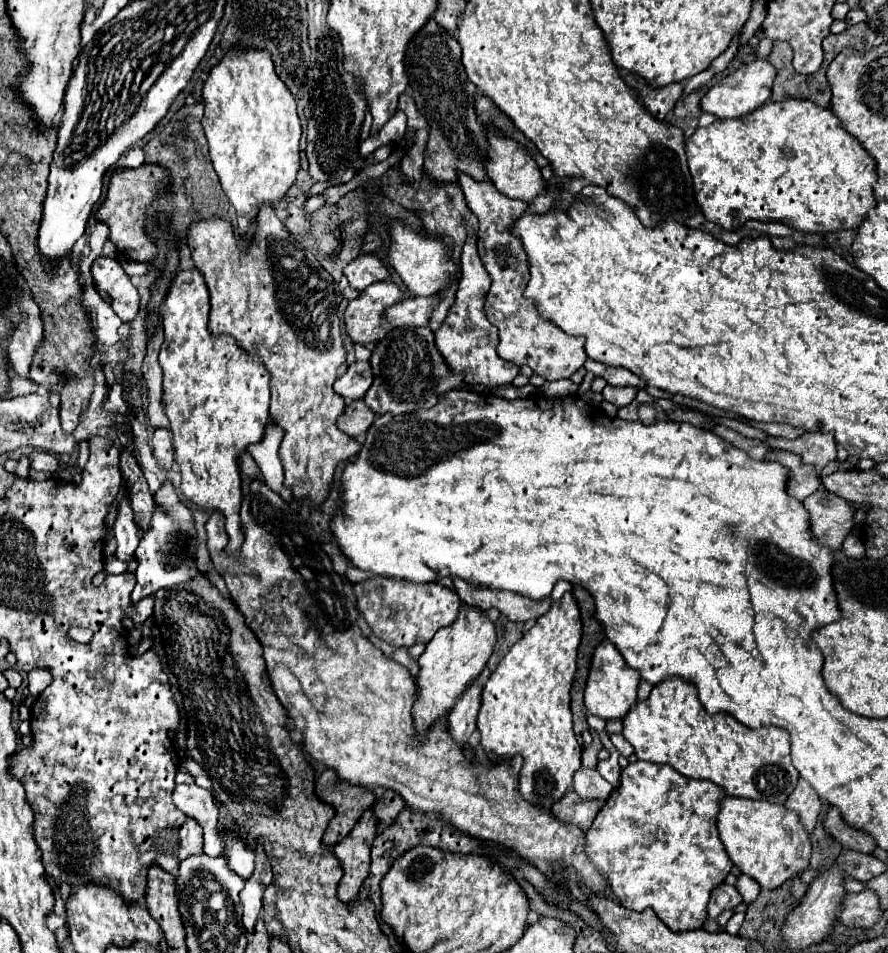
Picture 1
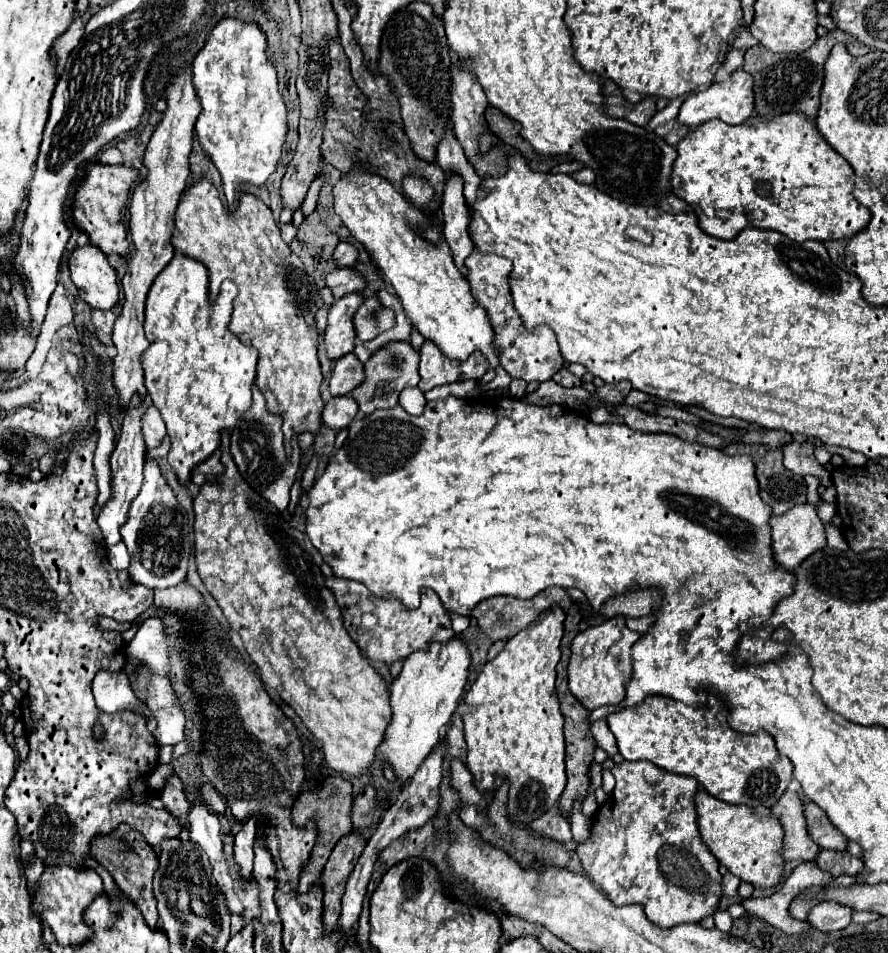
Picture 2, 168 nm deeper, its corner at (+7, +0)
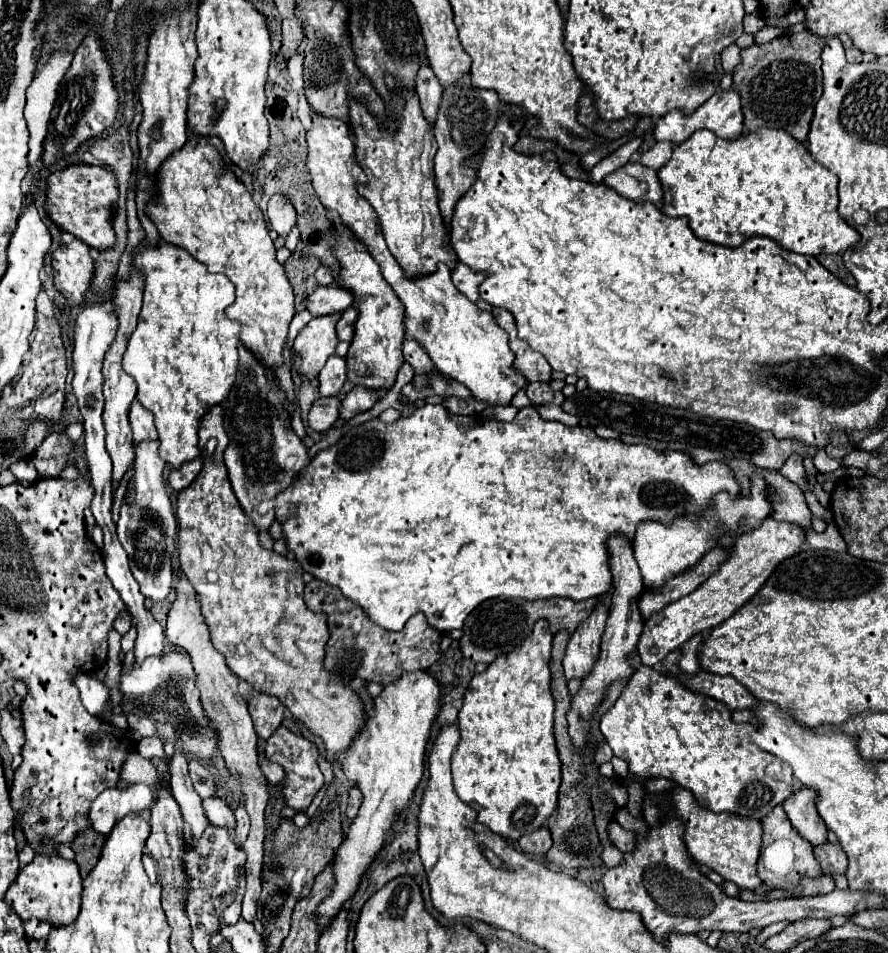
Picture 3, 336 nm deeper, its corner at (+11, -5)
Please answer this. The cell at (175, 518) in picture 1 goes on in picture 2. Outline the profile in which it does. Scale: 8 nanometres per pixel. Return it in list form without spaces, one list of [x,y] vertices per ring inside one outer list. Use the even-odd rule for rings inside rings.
[[[148,460],[144,466],[144,484],[140,494],[132,500],[126,524],[120,528],[122,540],[132,556],[128,568],[132,582],[146,588],[170,588],[180,584],[188,572],[188,560],[192,554],[190,522],[186,510],[176,500],[172,488],[166,484],[160,466]]]

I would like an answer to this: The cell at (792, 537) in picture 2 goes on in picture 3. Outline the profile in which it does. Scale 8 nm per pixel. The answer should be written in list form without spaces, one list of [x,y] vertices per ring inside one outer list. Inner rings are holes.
[[[766,519],[758,529],[736,539],[734,551],[728,561],[714,573],[706,583],[702,583],[694,593],[670,603],[668,607],[656,611],[652,617],[644,619],[644,629],[638,639],[638,655],[646,667],[654,667],[660,663],[668,651],[676,651],[684,641],[700,631],[708,631],[722,621],[726,621],[738,607],[754,597],[754,593],[764,585],[764,581],[772,575],[776,565],[794,553],[798,553],[806,541],[804,531],[794,523],[778,523],[774,519]]]

